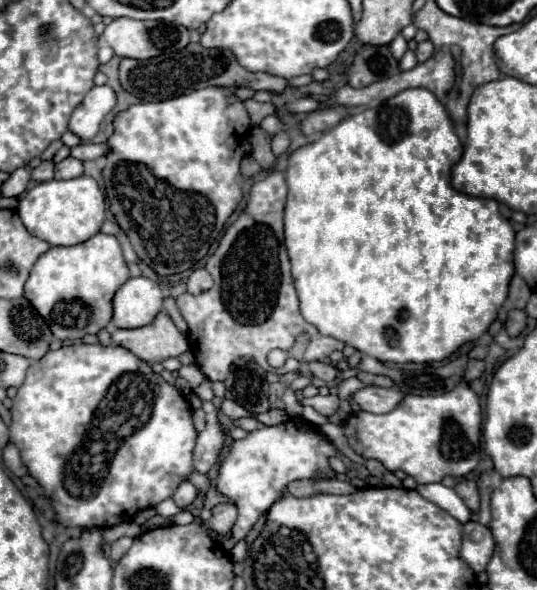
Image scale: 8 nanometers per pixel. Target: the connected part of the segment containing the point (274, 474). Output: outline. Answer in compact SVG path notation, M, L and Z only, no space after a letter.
M290 418L288 422L278 426L254 430L244 440L236 440L230 446L230 452L220 466L216 480L218 490L228 496L238 508L238 518L234 522L230 538L226 538L222 544L226 552L230 552L232 546L248 534L256 520L264 512L268 512L268 508L280 498L280 494L292 480L314 478L316 474L320 474L320 478L332 478L328 458L336 454L336 448L326 440L326 436L312 428L314 426L306 426L304 422Z

